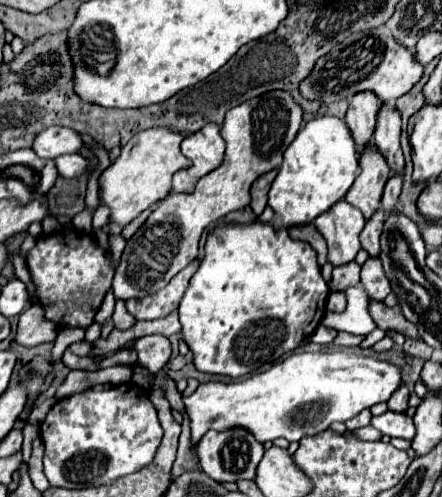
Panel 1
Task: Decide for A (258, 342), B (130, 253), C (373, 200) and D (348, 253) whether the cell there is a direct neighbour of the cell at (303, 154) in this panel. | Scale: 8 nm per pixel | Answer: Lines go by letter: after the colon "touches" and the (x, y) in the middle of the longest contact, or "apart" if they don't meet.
A: touches (278, 228)
B: touches (288, 145)
C: touches (356, 178)
D: touches (327, 210)

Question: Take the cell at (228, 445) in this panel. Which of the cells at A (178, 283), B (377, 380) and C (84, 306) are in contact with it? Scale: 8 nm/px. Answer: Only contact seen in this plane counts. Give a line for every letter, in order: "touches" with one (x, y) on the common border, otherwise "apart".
A: apart
B: touches (228, 430)
C: apart

